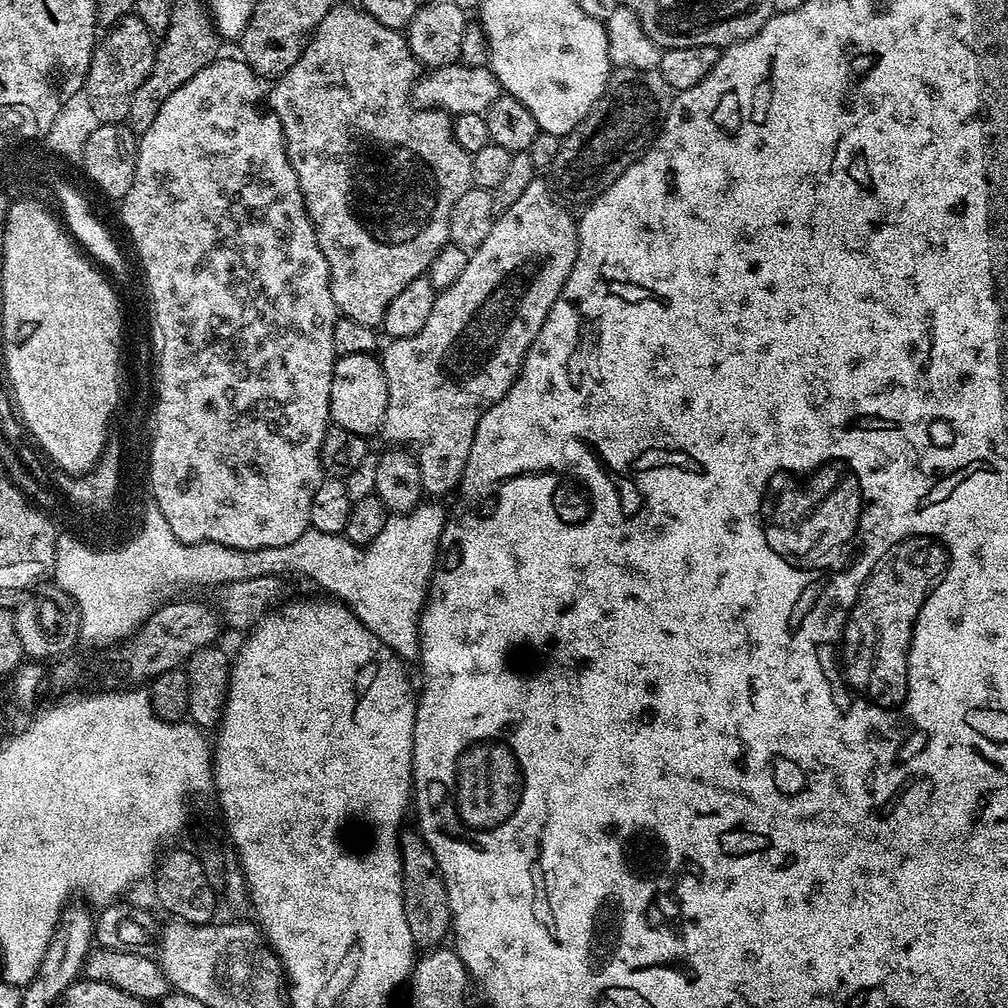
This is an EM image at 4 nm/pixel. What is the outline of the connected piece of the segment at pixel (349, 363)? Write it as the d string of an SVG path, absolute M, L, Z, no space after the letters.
M350 354L337 359L330 382L330 420L335 427L359 436L375 437L384 426L388 387L383 363L372 354Z

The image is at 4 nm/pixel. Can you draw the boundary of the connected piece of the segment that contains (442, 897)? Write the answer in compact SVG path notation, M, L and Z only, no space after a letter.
M401 831L400 861L402 862L402 898L406 910L406 926L410 926L412 942L420 950L439 948L449 939L452 930L450 898L438 862L419 831Z

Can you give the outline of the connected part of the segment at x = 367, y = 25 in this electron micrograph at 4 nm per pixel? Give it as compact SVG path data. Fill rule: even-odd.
M338 2L322 18L307 44L304 45L302 54L286 74L275 77L276 84L267 93L266 100L277 118L282 122L286 150L290 158L290 166L294 166L294 174L298 178L300 193L304 199L304 208L318 238L318 246L326 258L326 266L330 274L330 294L336 303L336 311L340 316L350 318L354 322L362 322L362 326L379 329L384 323L386 306L414 278L425 275L434 262L438 250L449 243L448 231L450 230L450 210L454 210L454 202L466 194L466 190L473 187L472 158L469 152L462 150L452 133L452 120L449 113L435 108L419 108L413 101L413 88L422 68L416 55L410 50L408 37L403 31L388 29L376 21L371 13L355 4Z

